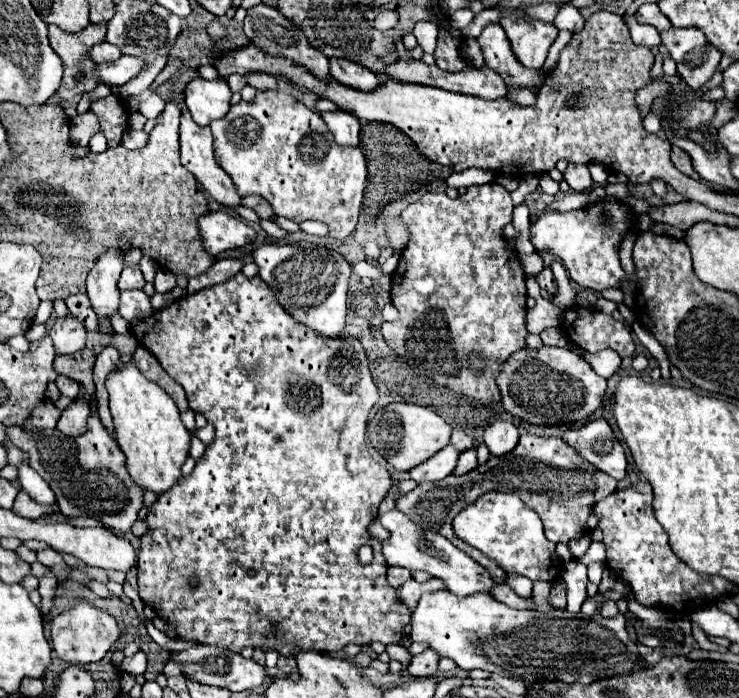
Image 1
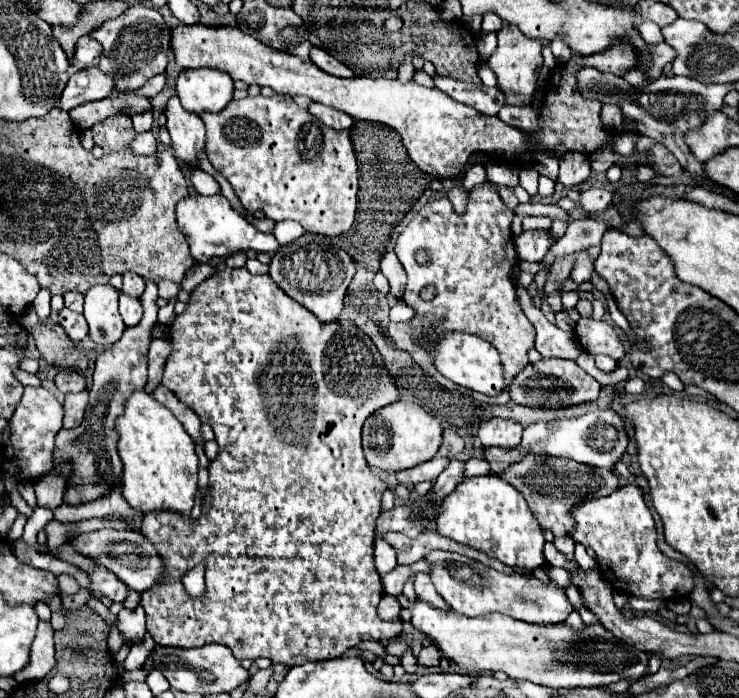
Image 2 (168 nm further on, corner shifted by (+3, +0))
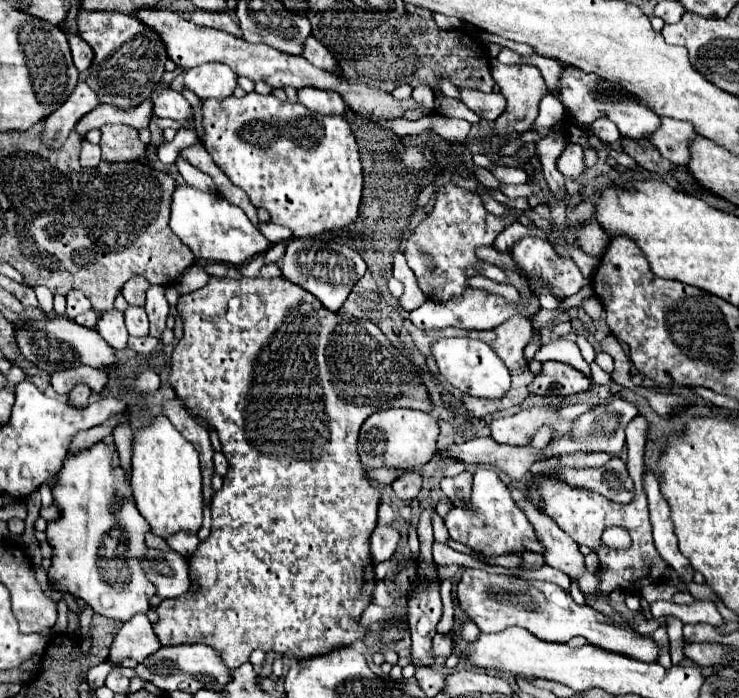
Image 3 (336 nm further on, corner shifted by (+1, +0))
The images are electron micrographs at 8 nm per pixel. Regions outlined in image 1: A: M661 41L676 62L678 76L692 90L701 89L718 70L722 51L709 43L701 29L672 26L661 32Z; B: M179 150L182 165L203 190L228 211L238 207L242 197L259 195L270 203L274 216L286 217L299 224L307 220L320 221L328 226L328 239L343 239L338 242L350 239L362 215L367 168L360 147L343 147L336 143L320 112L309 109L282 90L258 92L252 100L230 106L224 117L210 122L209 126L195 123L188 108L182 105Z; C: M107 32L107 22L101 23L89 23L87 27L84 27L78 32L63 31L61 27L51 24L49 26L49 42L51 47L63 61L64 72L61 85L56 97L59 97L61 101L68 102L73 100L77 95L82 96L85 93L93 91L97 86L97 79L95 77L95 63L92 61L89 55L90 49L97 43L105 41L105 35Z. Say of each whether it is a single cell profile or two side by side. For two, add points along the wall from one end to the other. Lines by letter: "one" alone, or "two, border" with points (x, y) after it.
A: one
B: two, border (209, 126), (212, 135), (213, 157), (231, 179), (240, 198)
C: one

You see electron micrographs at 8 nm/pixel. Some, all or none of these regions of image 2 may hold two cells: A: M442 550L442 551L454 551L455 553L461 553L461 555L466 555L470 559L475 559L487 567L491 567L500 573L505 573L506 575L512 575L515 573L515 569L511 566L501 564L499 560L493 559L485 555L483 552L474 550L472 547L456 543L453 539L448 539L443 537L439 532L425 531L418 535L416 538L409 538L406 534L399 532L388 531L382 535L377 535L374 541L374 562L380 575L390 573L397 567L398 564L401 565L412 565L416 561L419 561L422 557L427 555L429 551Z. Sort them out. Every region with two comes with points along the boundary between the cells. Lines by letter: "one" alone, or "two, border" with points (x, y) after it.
A: two, border (381, 535), (396, 551), (398, 563)

